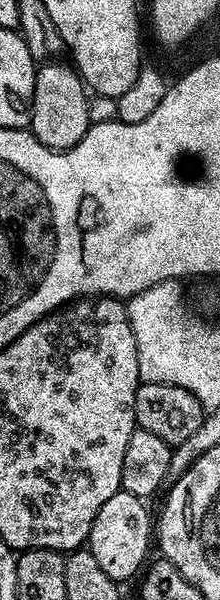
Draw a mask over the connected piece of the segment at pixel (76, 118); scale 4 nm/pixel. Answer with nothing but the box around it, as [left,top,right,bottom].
[30,61,90,151]

